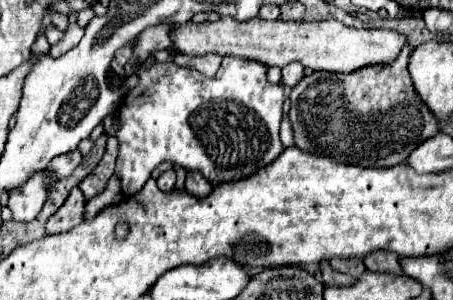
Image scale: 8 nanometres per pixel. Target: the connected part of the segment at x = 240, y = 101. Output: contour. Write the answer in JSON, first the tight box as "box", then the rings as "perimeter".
{"box":[115,56,285,194],"perimeter":[[[225,56],[215,78],[205,78],[197,70],[181,68],[173,62],[139,68],[139,84],[129,90],[119,106],[119,156],[115,174],[121,178],[121,192],[135,194],[149,180],[155,166],[161,162],[173,162],[183,170],[201,172],[211,186],[223,182],[237,182],[253,176],[257,170],[267,168],[285,148],[279,140],[279,122],[283,106],[283,88],[267,84],[267,66],[255,60],[239,60]]]}

